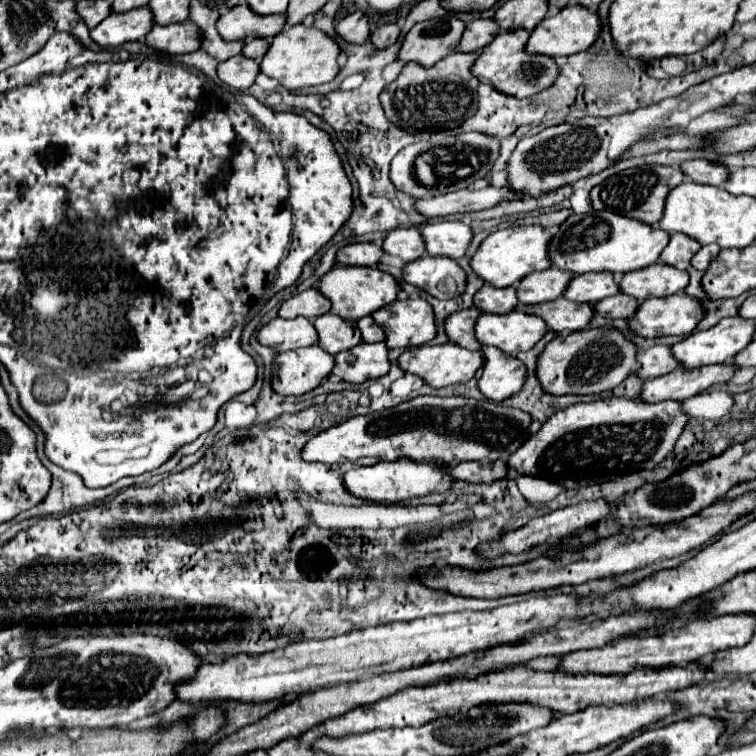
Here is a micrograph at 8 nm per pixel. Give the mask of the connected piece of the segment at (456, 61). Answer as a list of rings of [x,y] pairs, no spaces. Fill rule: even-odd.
[[[455,51],[435,63],[431,69],[423,69],[415,63],[405,65],[401,75],[393,83],[389,83],[379,97],[387,119],[409,133],[457,129],[467,117],[475,115],[479,105],[479,79],[471,73],[471,65],[477,57],[477,53]]]

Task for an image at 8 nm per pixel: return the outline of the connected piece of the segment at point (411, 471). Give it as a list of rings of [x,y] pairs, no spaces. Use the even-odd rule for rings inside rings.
[[[399,457],[399,461],[379,461],[371,467],[349,469],[345,473],[345,487],[355,497],[365,501],[381,501],[381,503],[399,503],[411,497],[425,497],[427,493],[447,493],[457,481],[449,473],[447,463],[429,463],[429,461],[411,461]]]

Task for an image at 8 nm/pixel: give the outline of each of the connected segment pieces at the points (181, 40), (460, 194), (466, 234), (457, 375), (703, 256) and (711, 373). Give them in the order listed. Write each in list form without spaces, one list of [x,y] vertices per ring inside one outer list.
[[[191,21],[173,23],[173,25],[155,25],[147,33],[147,45],[165,51],[169,55],[183,55],[193,53],[201,47],[201,35],[197,25]]]
[[[487,185],[483,189],[461,189],[447,195],[437,195],[429,199],[417,199],[417,211],[427,217],[447,217],[455,213],[481,211],[499,205],[499,201],[523,199],[523,193],[511,193],[511,185],[495,187]]]
[[[435,221],[421,227],[429,255],[461,259],[473,239],[473,231],[463,221]]]
[[[445,343],[445,345],[435,345],[435,347],[423,345],[423,347],[407,349],[399,357],[399,365],[407,373],[423,377],[427,385],[441,389],[441,387],[447,387],[447,385],[459,385],[459,383],[467,383],[469,379],[473,379],[475,373],[483,365],[483,355],[479,351],[459,349],[459,345],[455,345],[455,343]]]
[[[711,243],[711,245],[703,245],[701,249],[699,249],[699,253],[691,259],[691,265],[695,267],[695,269],[699,269],[699,271],[705,271],[707,269],[707,265],[719,255],[719,245],[715,245],[715,243]]]
[[[707,365],[699,369],[677,369],[673,373],[647,379],[641,391],[641,399],[647,403],[659,403],[659,401],[685,401],[697,393],[703,393],[705,389],[713,385],[727,383],[737,369],[731,369],[731,365]]]

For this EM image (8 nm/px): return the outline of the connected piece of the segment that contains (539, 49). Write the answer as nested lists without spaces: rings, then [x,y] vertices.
[[[567,5],[563,7],[557,15],[547,17],[545,21],[541,21],[537,25],[537,29],[531,33],[529,41],[527,41],[527,51],[529,53],[545,53],[551,57],[559,57],[559,55],[573,55],[579,51],[589,49],[601,35],[601,17],[595,11],[587,11],[587,7],[583,5]]]

